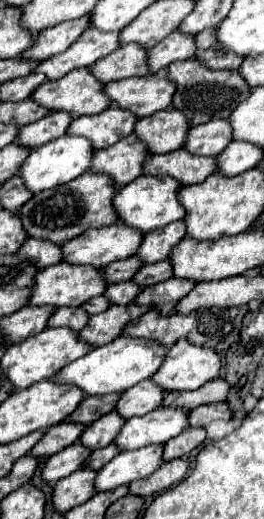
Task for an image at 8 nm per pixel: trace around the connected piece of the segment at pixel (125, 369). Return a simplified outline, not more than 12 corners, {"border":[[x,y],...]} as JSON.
{"border":[[118,336],[54,380],[86,396],[126,392],[154,376],[168,348]]}

